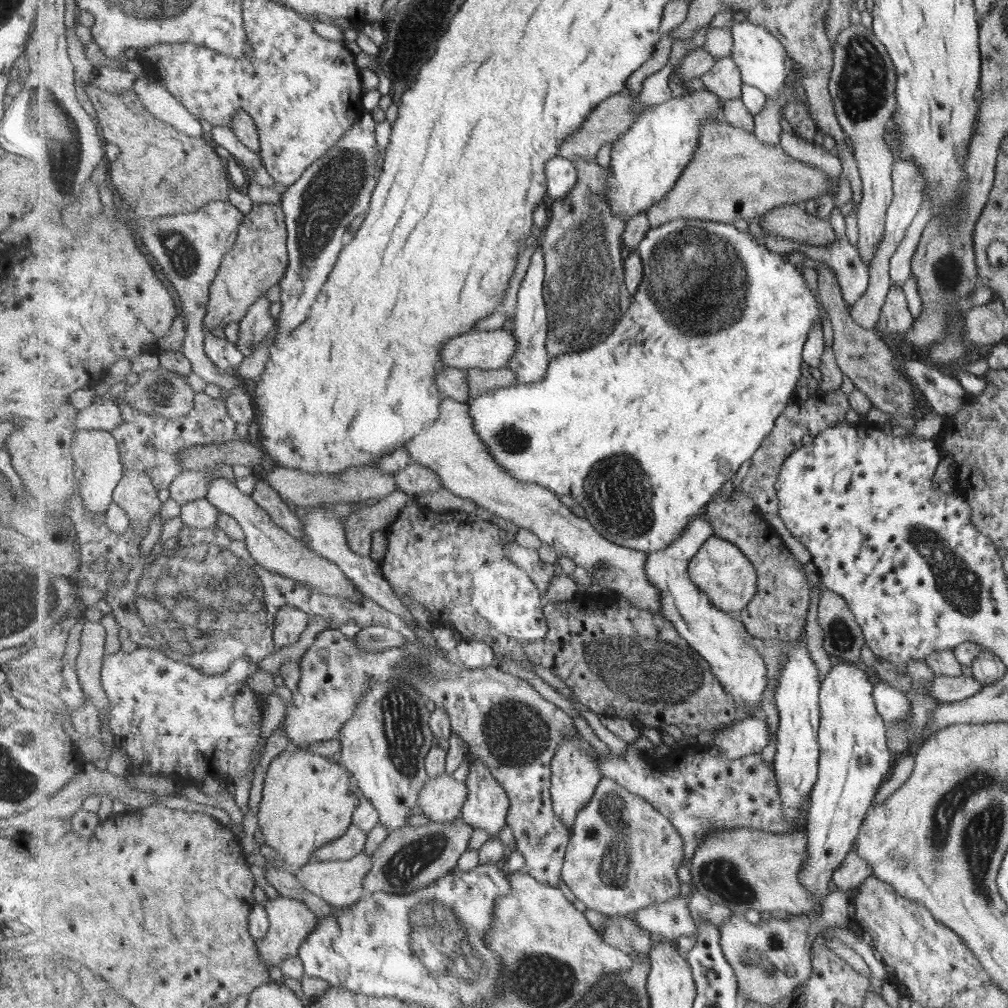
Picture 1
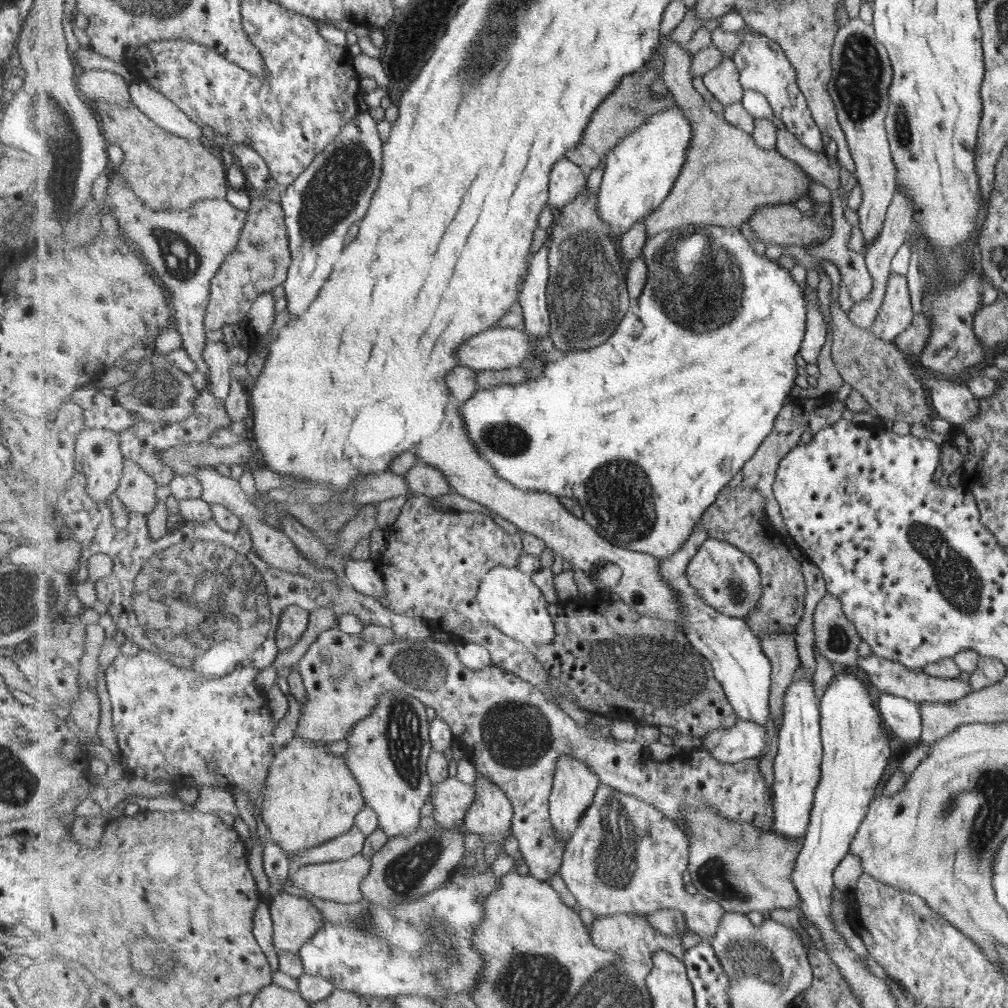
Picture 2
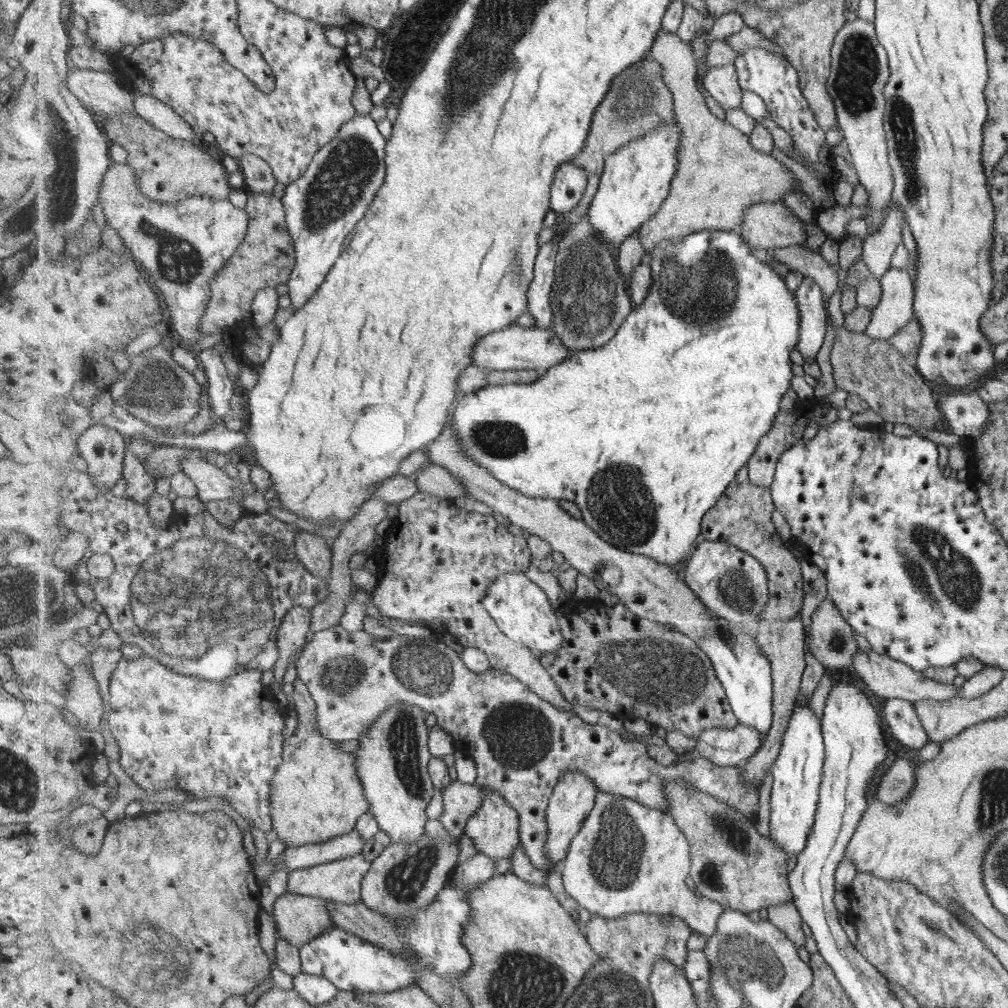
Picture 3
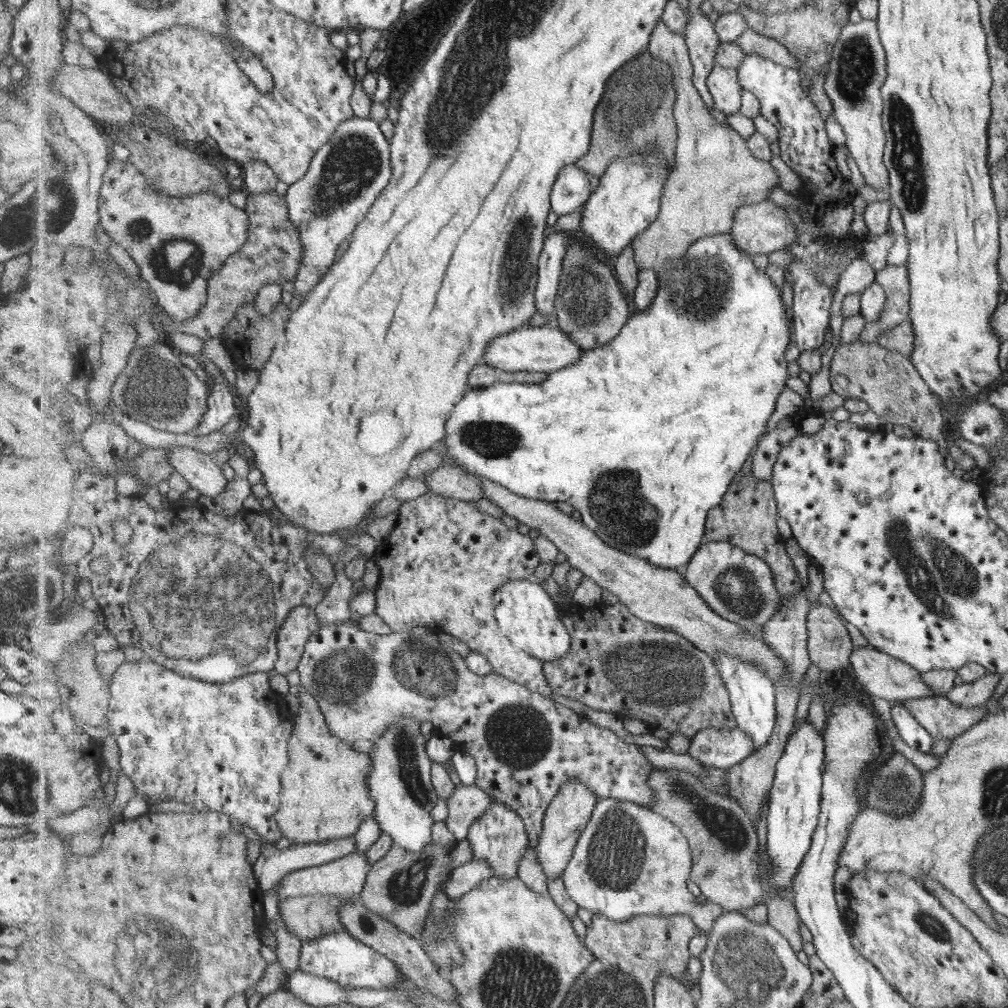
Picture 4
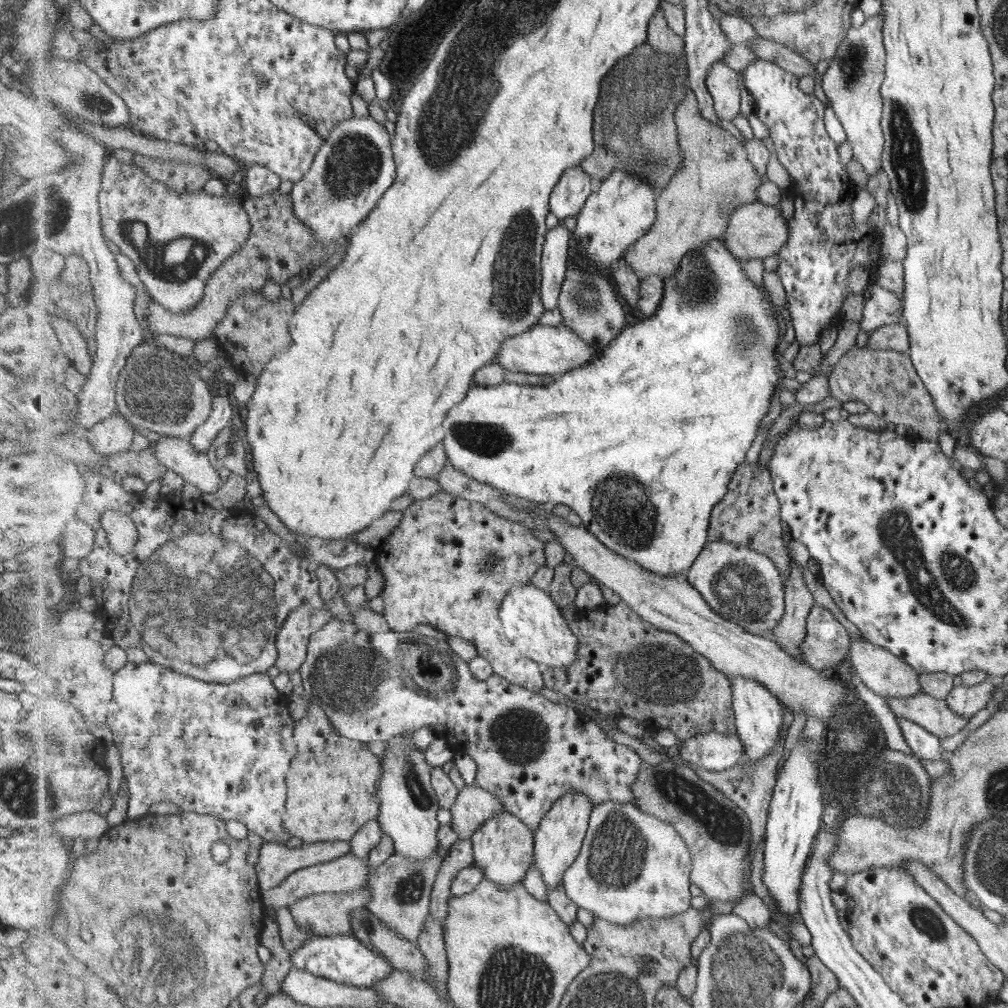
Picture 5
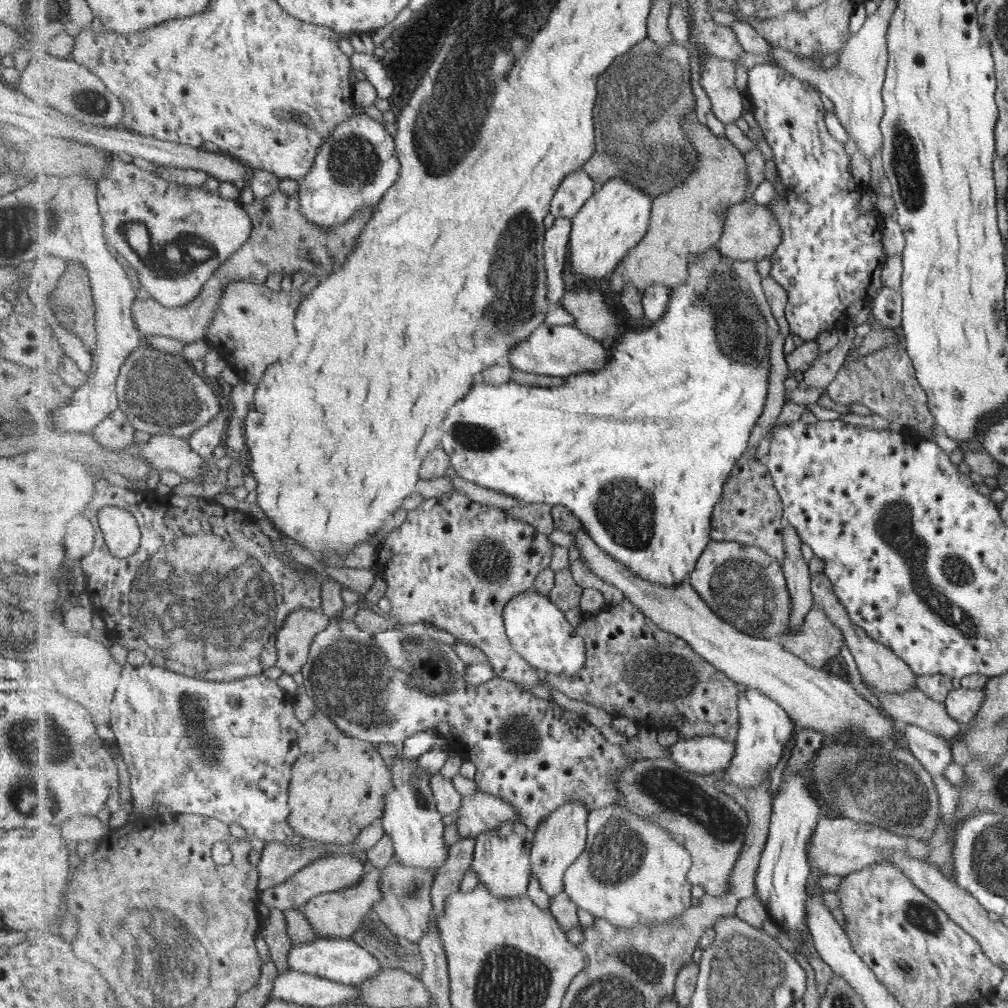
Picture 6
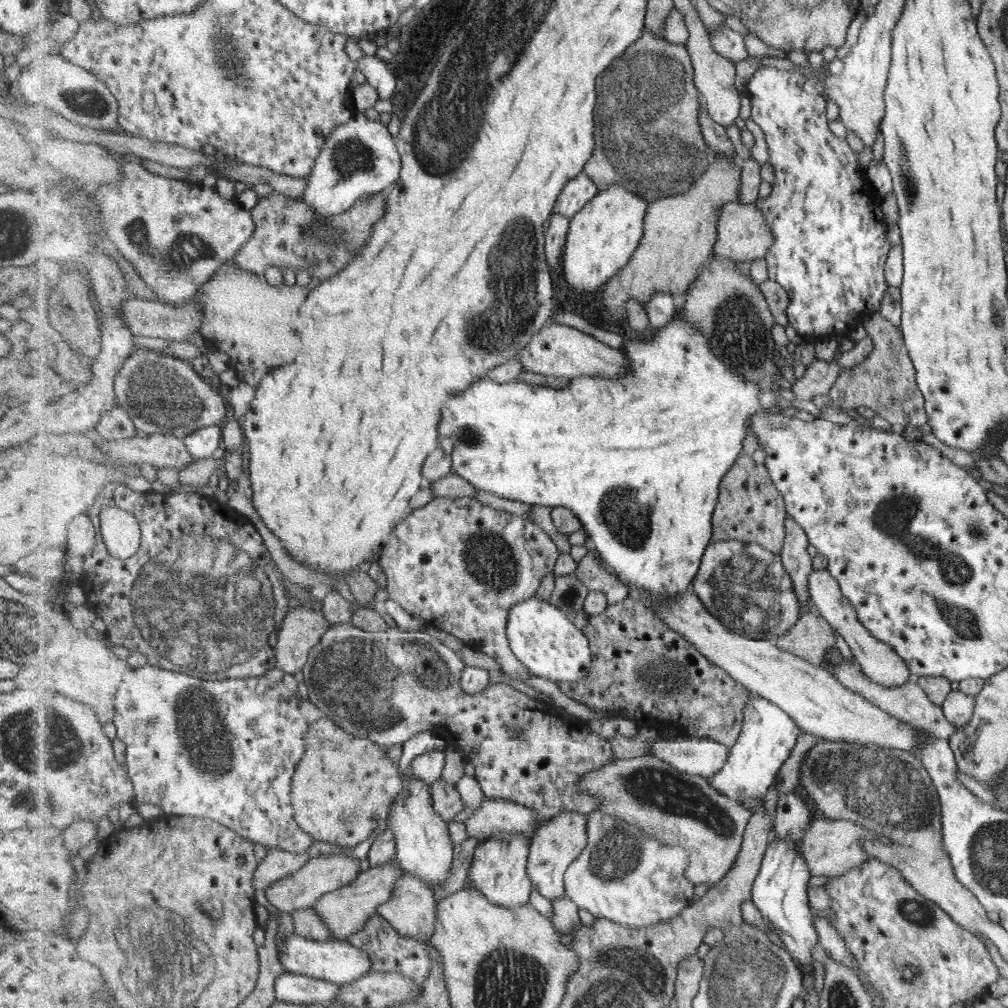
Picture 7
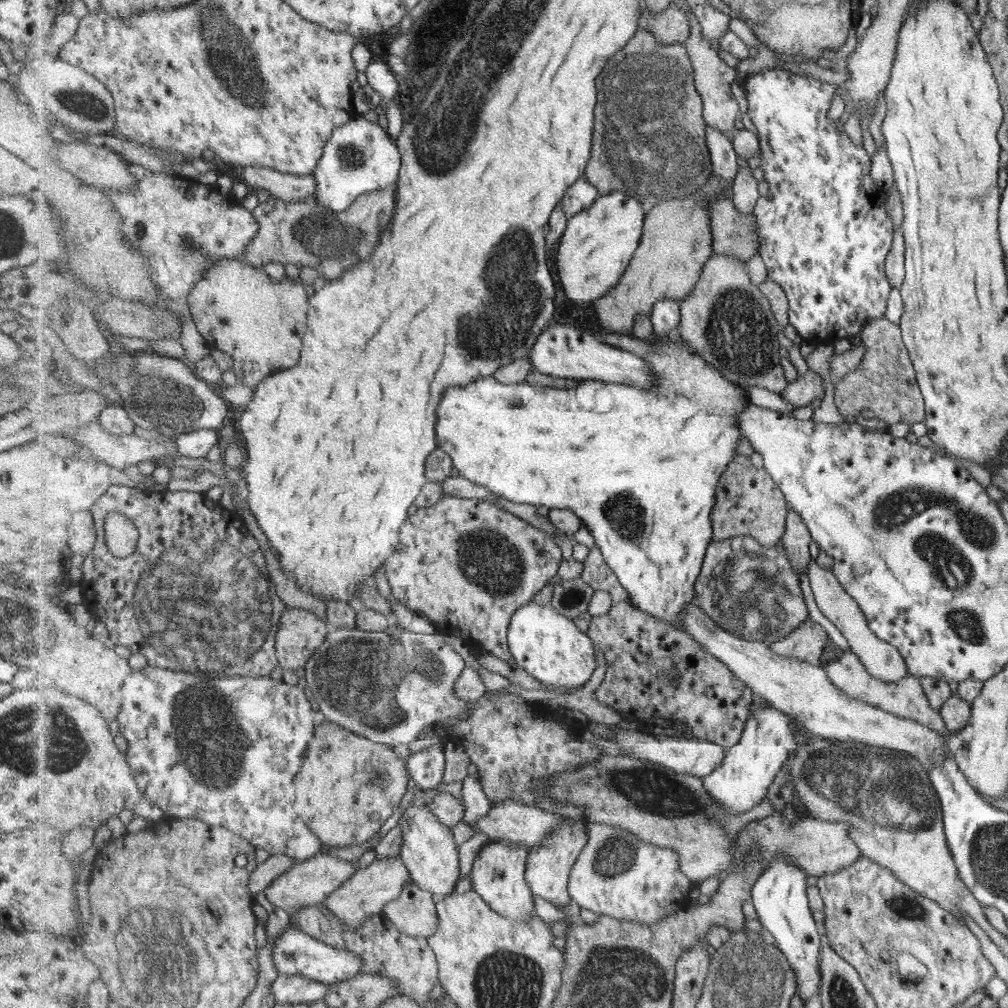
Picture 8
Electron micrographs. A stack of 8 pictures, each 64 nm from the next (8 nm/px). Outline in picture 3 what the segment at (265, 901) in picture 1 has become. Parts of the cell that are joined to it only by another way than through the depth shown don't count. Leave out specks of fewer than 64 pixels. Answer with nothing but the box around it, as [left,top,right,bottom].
[273,892,337,948]

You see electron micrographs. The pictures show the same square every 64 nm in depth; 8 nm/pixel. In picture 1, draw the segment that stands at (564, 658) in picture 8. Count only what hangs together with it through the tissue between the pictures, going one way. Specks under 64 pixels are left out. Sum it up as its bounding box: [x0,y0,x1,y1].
[473,559,550,642]

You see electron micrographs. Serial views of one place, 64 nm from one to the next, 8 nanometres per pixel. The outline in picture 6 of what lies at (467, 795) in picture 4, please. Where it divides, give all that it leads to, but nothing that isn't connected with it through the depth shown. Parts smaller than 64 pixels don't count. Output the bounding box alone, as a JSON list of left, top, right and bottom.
[457,789,522,839]

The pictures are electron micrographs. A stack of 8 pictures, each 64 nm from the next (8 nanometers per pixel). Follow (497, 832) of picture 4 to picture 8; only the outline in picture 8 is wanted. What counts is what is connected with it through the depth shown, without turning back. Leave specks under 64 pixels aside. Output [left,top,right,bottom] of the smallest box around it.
[471,839,535,921]

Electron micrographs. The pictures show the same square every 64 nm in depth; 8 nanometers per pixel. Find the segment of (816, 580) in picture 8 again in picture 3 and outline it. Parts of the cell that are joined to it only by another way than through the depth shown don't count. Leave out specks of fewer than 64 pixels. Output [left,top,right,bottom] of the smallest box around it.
[854,648,959,702]

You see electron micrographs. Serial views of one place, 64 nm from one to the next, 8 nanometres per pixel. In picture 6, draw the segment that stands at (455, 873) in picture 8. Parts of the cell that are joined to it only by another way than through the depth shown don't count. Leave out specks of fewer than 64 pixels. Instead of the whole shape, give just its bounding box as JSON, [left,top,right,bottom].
[382,751,450,872]

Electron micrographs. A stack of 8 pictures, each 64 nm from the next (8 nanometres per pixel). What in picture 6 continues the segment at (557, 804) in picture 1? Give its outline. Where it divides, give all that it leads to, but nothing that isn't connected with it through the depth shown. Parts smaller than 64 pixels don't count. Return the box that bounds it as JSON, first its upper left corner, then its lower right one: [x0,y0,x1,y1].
[532,801,588,898]

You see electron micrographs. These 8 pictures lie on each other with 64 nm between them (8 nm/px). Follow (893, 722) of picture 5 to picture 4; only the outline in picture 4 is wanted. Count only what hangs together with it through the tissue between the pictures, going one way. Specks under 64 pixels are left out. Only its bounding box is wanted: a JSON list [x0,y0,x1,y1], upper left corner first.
[868,694,939,773]

